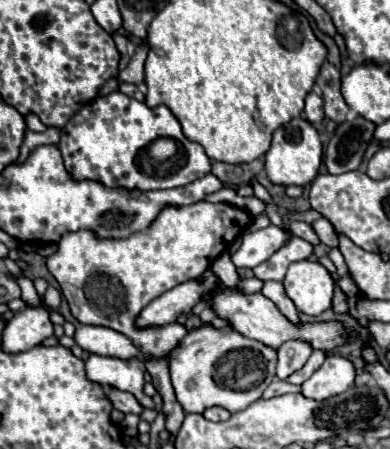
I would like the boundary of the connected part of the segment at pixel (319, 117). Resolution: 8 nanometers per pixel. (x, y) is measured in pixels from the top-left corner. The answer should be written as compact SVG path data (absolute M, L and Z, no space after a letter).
M310 92L310 94L306 96L304 114L306 114L306 120L312 122L312 124L322 122L322 120L324 120L324 100L322 100L322 96Z

